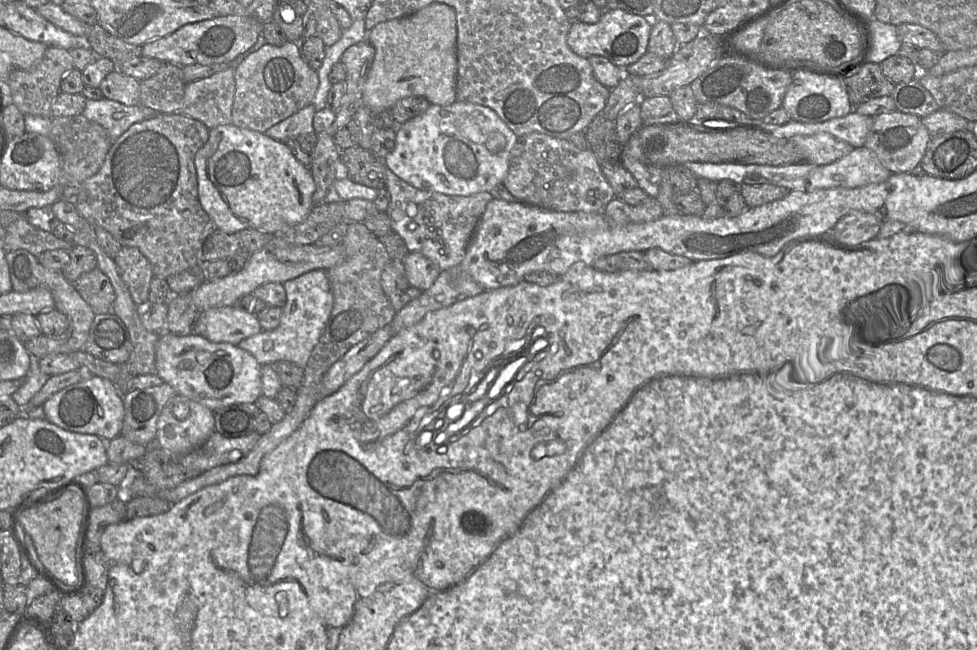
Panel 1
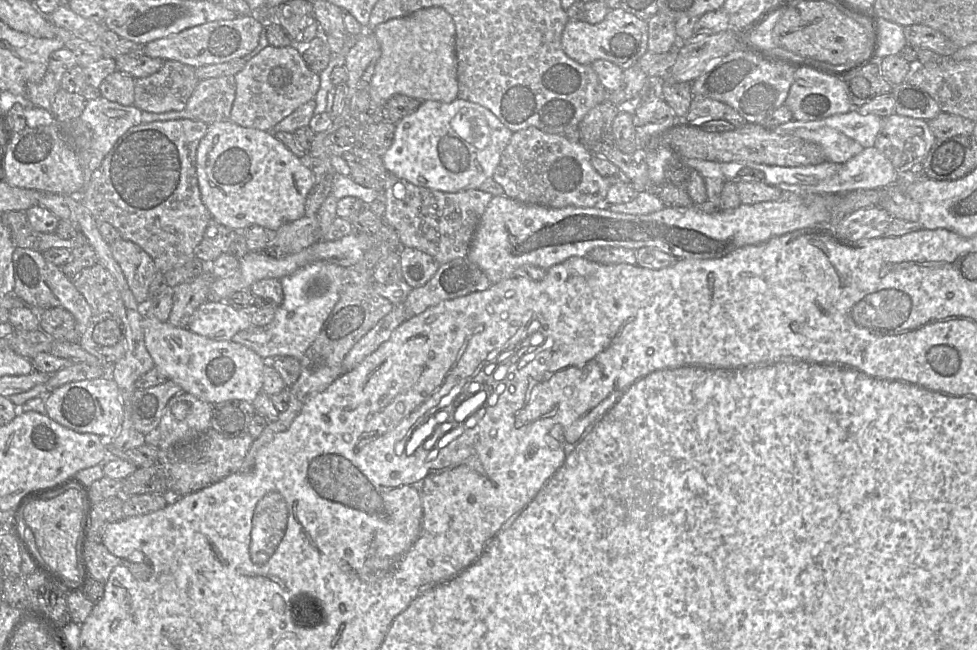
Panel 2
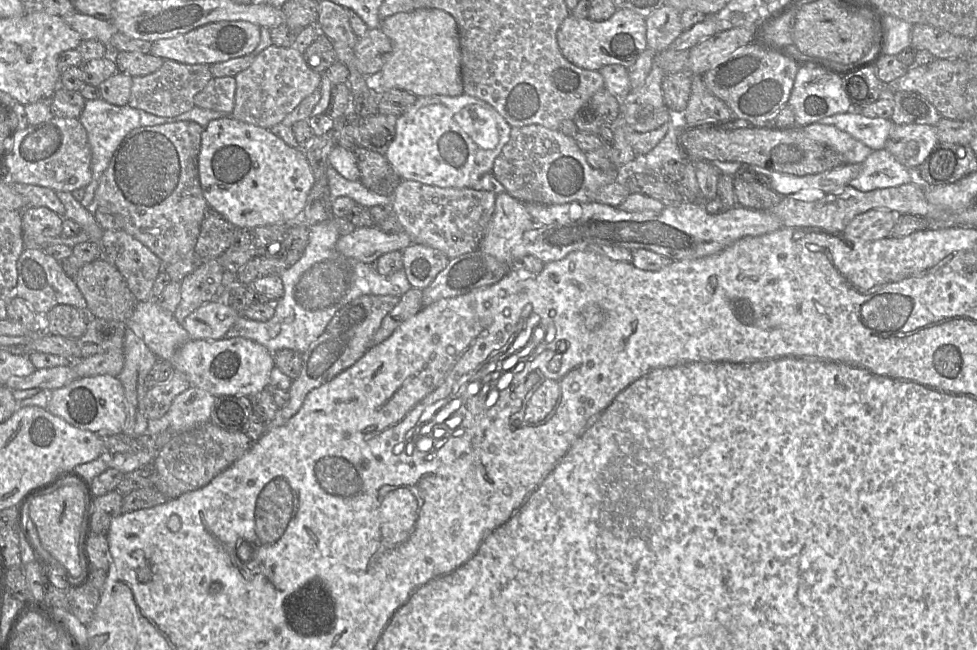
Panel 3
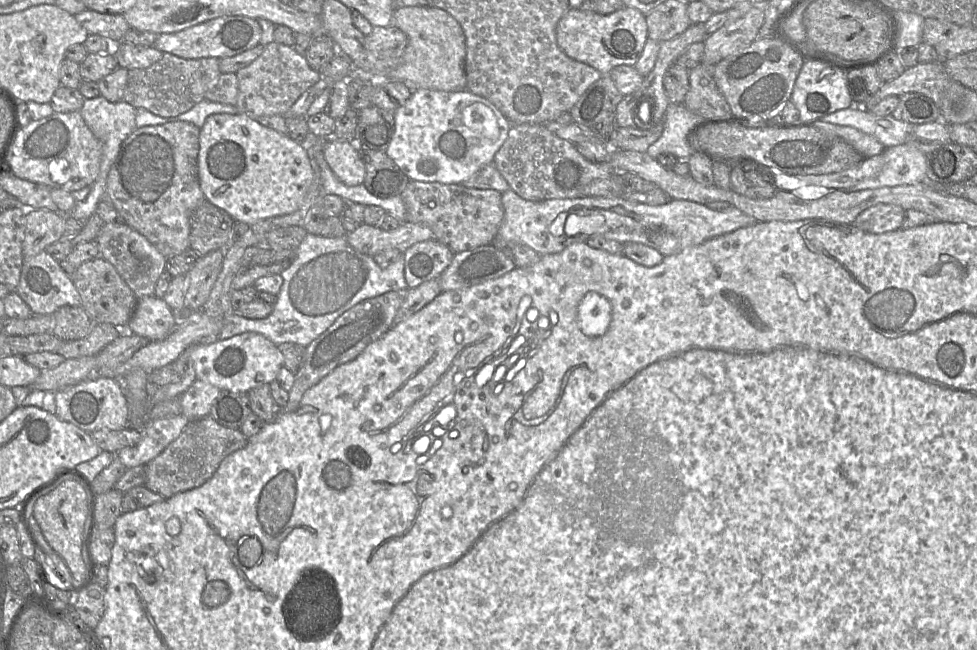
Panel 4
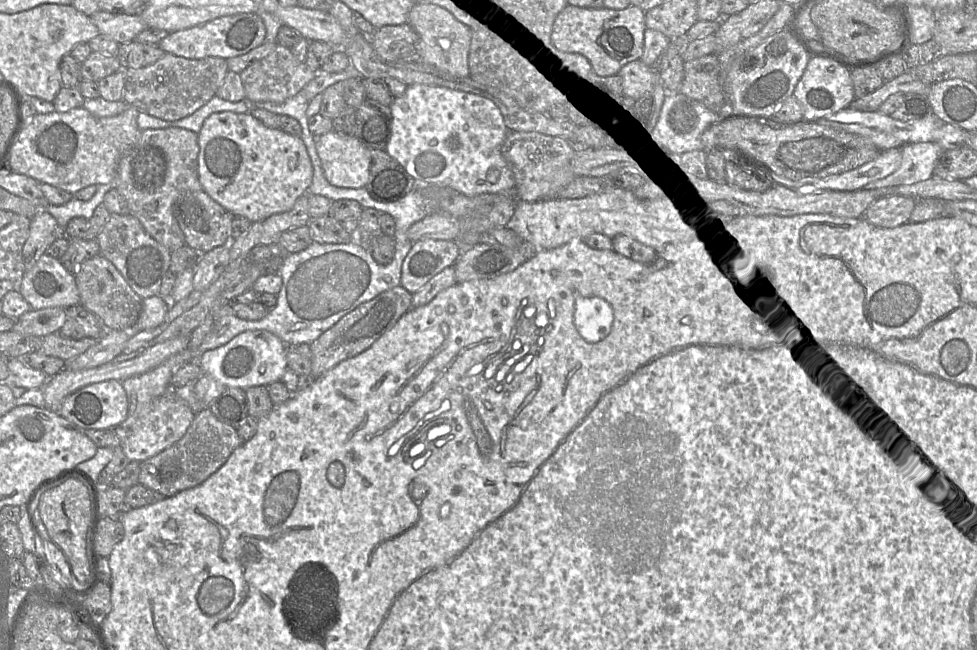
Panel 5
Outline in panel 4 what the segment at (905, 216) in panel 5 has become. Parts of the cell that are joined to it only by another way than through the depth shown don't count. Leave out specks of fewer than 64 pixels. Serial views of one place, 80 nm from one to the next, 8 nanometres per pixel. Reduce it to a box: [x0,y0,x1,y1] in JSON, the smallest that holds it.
[852,203,905,234]

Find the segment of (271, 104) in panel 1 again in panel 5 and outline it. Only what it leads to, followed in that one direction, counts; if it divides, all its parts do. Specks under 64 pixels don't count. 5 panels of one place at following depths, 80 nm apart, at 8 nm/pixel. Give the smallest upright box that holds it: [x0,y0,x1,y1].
[241,45,316,103]

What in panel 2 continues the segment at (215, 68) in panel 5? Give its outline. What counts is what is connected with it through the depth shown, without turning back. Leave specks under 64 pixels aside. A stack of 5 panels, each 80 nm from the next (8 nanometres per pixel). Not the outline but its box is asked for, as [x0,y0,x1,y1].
[133,60,199,113]

